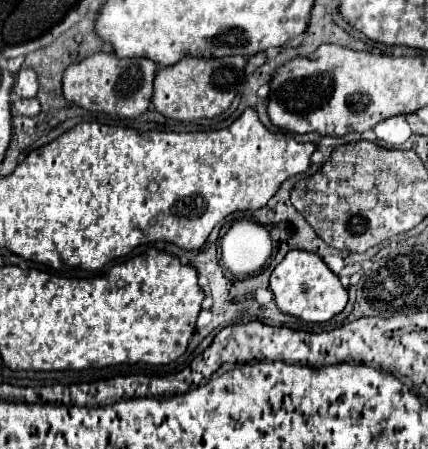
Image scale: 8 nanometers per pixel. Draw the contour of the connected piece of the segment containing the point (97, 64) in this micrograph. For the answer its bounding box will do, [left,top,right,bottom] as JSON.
[62,53,158,117]

